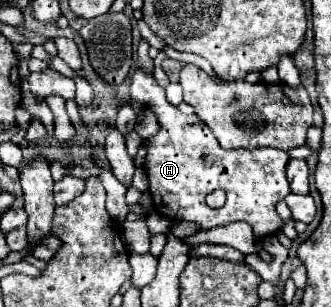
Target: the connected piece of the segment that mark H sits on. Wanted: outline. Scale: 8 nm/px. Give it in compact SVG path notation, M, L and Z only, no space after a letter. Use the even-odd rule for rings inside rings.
M136 69L132 77L130 95L134 101L152 109L160 121L160 131L146 143L148 155L144 163L150 183L148 191L154 199L154 209L160 215L172 221L194 221L200 229L246 221L252 225L256 237L274 235L282 227L276 203L290 193L286 179L286 165L290 157L286 151L270 147L258 151L226 151L218 147L210 127L206 127L198 115L184 115L178 107L168 103L164 89L142 69ZM214 189L224 189L228 195L222 209L210 209L204 201L204 197Z

